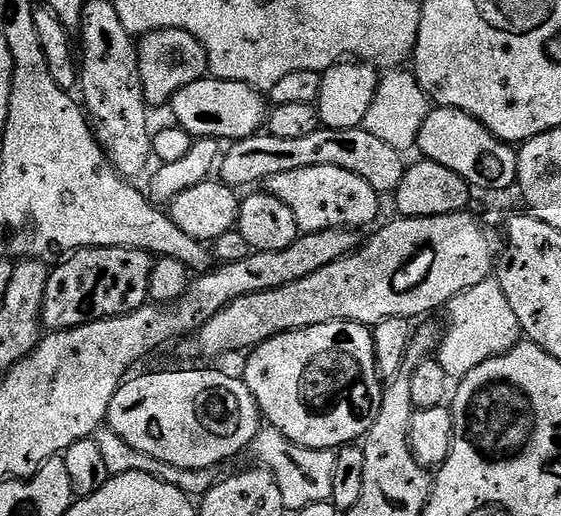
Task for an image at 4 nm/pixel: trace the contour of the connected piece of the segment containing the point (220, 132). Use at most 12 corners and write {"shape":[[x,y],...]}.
{"shape":[[213,77],[170,100],[189,135],[233,141],[259,134],[263,92]]}

